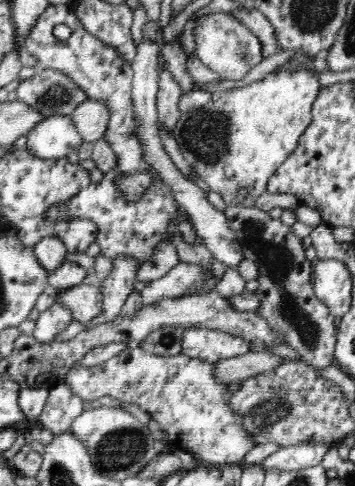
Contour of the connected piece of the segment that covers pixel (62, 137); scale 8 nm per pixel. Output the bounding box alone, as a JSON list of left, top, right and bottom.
[27,115,84,160]

